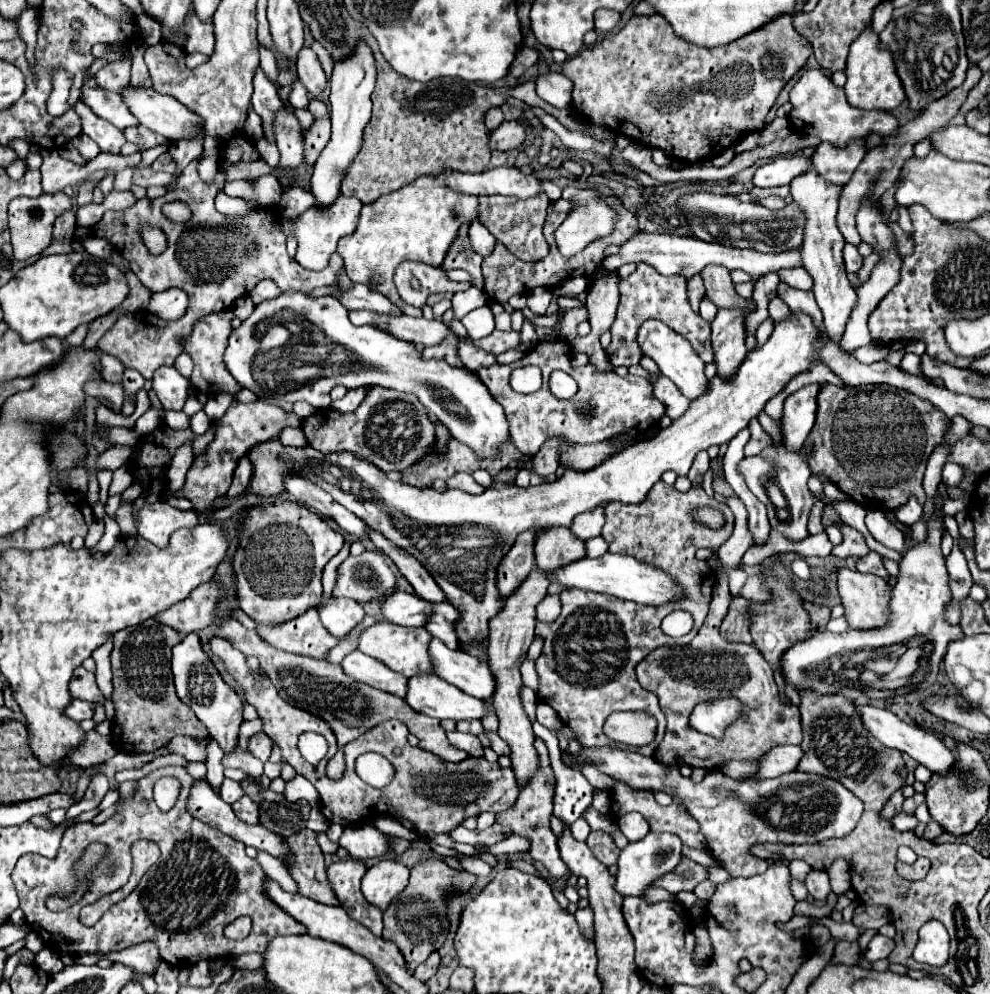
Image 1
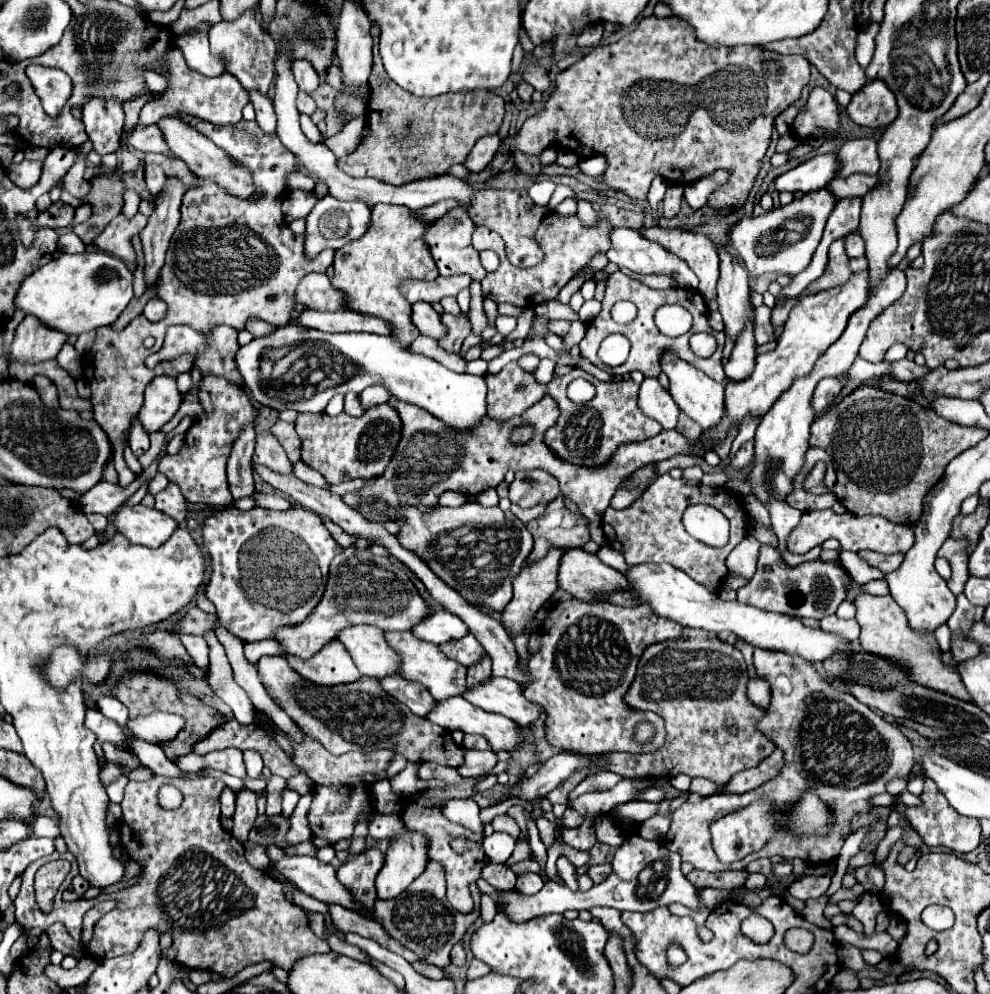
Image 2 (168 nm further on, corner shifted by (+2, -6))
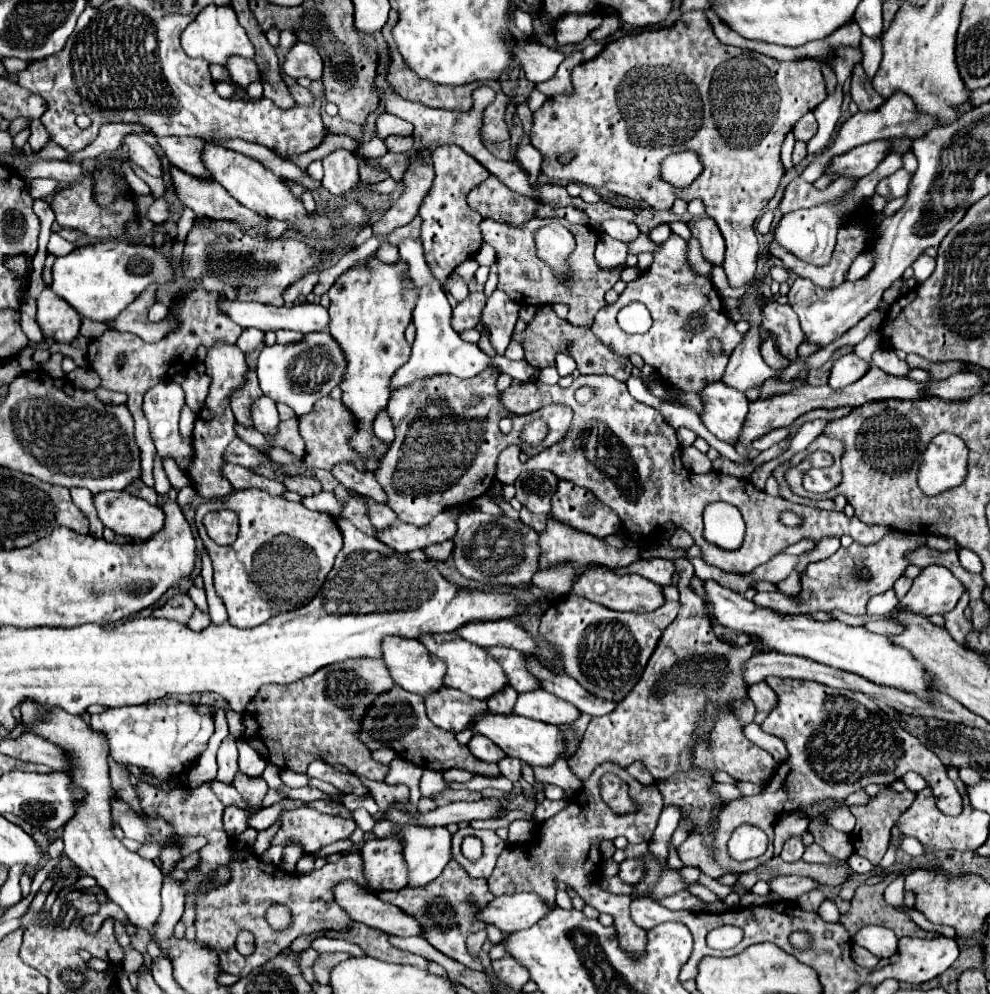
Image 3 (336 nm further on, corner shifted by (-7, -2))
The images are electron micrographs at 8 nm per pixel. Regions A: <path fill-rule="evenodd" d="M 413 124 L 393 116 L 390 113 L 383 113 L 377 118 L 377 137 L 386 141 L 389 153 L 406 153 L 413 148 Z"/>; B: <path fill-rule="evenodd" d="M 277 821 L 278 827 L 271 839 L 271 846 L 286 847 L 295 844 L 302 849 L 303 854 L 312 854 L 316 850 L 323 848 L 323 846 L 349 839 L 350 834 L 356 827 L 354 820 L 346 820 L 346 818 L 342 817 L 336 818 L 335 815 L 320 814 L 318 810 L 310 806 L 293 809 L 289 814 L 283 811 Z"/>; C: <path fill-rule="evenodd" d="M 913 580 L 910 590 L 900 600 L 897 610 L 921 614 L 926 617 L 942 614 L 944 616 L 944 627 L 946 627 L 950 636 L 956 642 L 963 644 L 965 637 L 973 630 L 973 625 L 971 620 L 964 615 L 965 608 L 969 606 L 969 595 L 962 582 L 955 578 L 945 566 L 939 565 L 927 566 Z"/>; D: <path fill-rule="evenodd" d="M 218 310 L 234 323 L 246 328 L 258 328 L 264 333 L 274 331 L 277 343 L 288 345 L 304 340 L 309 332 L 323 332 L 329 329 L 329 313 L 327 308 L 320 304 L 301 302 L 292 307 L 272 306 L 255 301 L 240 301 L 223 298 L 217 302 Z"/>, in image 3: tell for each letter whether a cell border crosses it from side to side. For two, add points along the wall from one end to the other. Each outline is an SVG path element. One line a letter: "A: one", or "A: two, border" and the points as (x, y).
A: two, border (411, 136), (390, 134), (385, 140)
B: one
C: two, border (965, 591), (956, 604), (943, 615)
D: two, border (274, 332), (278, 329), (290, 329), (301, 332), (304, 335)

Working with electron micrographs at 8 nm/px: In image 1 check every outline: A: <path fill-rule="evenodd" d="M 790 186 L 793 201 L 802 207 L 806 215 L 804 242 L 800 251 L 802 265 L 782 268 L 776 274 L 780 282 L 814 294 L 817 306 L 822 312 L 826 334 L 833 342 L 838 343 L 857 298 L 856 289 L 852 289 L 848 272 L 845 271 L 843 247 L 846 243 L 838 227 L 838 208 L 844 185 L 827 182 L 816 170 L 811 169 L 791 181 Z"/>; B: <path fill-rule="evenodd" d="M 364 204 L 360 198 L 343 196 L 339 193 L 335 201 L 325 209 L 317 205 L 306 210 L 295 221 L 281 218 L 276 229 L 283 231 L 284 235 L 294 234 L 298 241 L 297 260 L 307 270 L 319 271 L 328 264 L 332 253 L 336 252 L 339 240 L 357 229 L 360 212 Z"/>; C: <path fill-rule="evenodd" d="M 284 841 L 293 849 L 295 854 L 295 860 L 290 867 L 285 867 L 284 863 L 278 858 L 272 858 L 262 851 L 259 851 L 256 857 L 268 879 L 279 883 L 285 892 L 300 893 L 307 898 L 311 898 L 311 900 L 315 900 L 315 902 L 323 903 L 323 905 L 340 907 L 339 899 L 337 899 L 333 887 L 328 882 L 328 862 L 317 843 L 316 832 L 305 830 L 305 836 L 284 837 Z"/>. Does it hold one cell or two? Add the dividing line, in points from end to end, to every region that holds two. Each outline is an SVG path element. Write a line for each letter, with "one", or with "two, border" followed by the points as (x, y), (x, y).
A: two, border (802, 265), (811, 279), (810, 291)
B: one
C: two, border (288, 867), (287, 870), (296, 883), (299, 892)

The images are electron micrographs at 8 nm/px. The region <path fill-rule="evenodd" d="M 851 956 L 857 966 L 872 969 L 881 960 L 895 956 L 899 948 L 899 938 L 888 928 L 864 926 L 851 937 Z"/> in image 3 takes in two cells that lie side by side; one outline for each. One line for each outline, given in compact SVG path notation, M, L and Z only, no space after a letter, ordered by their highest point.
M864 926L854 937L851 937L851 943L866 948L879 960L887 960L895 956L899 948L898 936L882 926Z
M856 944L851 945L851 956L857 966L868 969L875 968L881 961L874 954L868 952L866 948L862 948L862 946L857 946Z

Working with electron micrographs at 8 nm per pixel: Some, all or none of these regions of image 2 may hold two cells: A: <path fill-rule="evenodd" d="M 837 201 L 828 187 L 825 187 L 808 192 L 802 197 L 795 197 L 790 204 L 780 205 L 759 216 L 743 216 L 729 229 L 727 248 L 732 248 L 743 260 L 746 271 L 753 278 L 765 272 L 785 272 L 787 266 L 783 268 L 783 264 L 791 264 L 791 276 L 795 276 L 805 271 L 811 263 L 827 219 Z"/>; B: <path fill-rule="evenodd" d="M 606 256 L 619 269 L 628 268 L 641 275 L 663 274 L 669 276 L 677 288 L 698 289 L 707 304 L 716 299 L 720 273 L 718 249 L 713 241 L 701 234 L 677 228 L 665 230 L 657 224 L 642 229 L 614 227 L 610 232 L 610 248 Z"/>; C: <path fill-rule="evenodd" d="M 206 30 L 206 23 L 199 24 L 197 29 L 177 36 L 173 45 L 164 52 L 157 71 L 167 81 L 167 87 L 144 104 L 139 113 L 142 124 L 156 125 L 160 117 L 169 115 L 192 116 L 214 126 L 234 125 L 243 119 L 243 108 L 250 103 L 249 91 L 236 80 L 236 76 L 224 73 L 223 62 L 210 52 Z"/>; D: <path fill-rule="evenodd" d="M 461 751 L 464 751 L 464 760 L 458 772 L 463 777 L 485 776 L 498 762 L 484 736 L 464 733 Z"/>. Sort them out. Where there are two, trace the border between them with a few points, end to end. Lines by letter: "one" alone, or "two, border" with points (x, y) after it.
A: one
B: two, border (640, 229), (643, 235), (661, 243), (687, 264), (696, 276), (698, 288)
C: two, border (173, 44), (182, 52), (185, 62), (197, 72), (210, 76), (224, 73)
D: two, border (462, 746), (477, 750), (490, 750)

